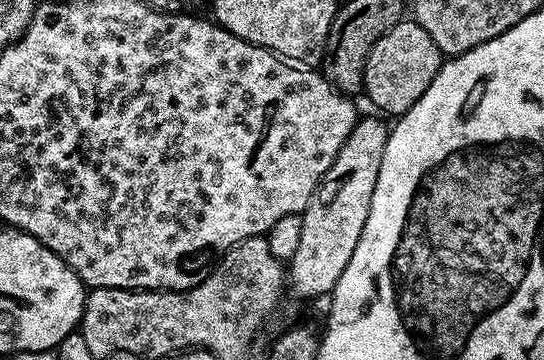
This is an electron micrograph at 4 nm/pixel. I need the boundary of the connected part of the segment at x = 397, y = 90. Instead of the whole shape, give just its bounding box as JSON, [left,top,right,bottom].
[362,19,445,115]

